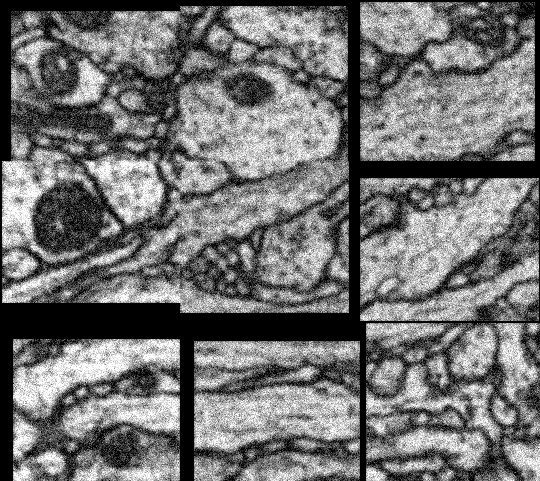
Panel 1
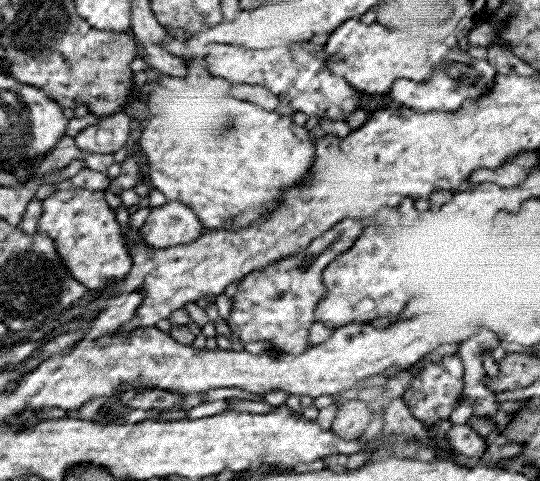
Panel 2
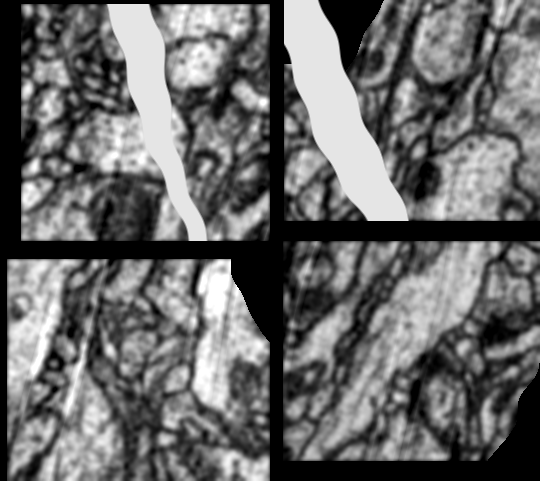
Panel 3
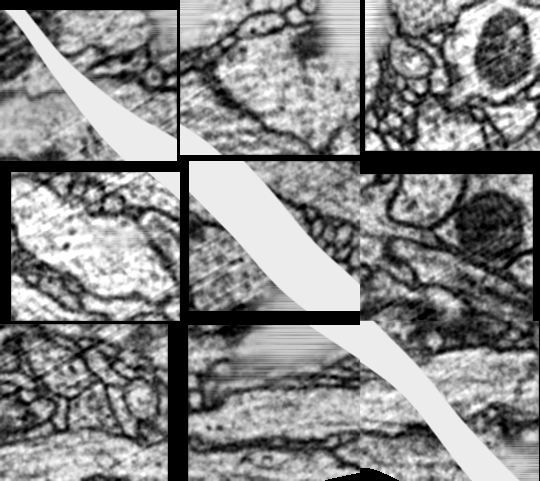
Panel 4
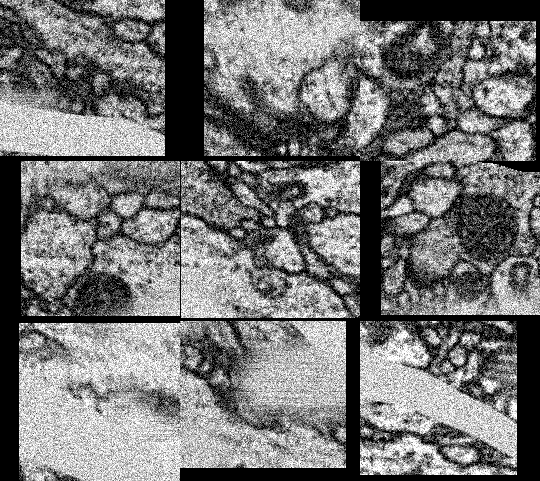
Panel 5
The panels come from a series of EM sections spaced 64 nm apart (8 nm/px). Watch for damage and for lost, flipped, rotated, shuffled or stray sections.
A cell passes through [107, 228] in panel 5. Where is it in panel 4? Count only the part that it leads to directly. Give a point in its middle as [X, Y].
[493, 139]

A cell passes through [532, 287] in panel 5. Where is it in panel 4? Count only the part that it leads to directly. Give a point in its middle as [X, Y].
[497, 47]

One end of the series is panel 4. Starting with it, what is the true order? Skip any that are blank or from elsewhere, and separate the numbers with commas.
4, 2, 1, 3, 5

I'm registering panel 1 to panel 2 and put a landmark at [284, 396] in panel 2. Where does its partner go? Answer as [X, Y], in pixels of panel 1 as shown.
[328, 374]

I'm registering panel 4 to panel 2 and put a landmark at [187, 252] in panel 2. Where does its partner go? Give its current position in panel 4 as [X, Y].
[349, 171]

